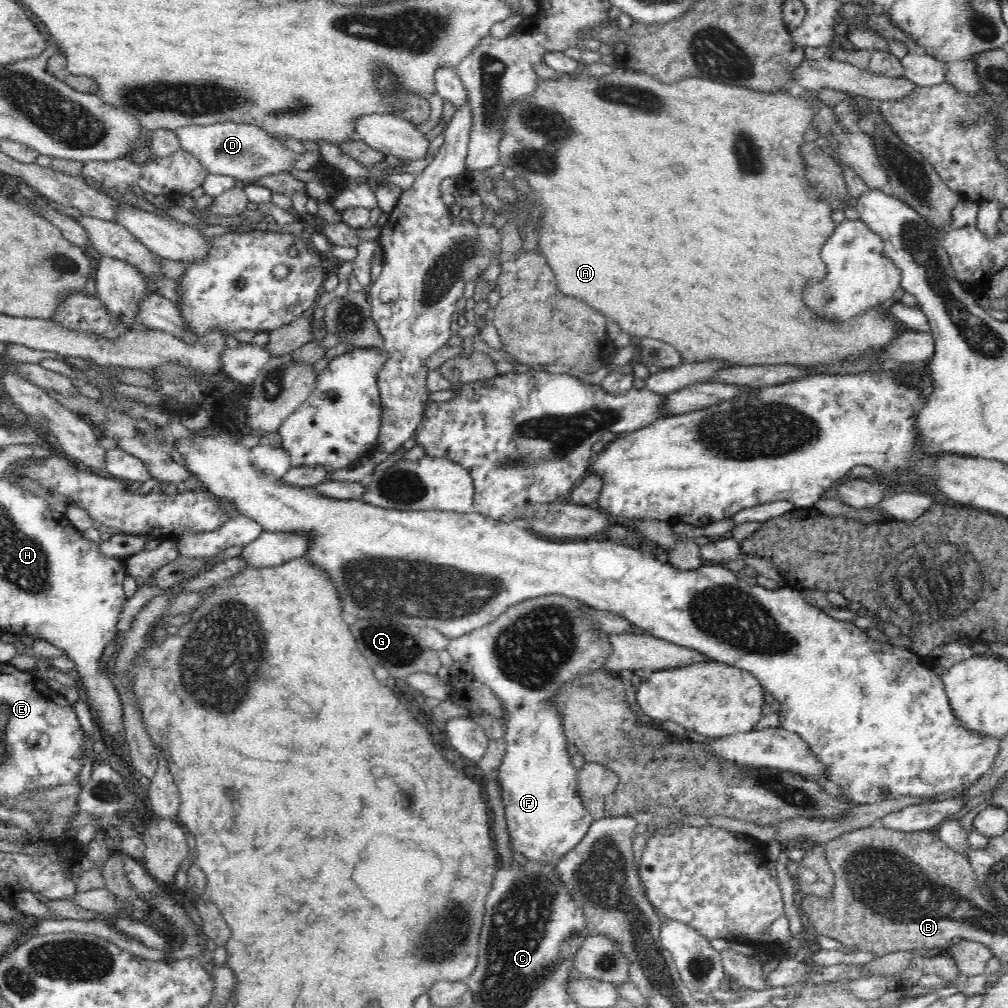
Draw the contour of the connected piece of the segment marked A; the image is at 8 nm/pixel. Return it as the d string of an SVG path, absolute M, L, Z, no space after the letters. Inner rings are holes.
M627 67L614 68L611 73L601 76L558 72L556 79L539 77L534 92L528 98L516 102L510 100L510 106L506 106L500 128L502 137L498 144L497 164L511 168L514 178L527 182L529 196L532 196L532 192L540 194L540 202L544 202L544 214L540 214L536 226L536 251L546 257L558 280L557 287L568 296L576 296L586 304L594 304L590 308L602 312L606 318L619 324L628 335L641 339L653 338L670 344L680 352L683 361L690 363L716 359L730 365L800 364L808 371L818 371L824 375L857 374L860 371L886 368L886 365L881 364L845 362L845 359L850 359L854 363L861 355L886 347L904 330L902 324L885 314L885 306L867 310L866 314L862 313L862 316L856 318L854 324L838 326L816 318L802 302L802 286L810 284L810 280L822 280L826 276L826 266L821 257L822 244L832 236L837 226L830 217L832 207L820 200L818 192L804 179L804 159L798 153L800 144L804 142L804 132L814 114L816 109L806 101L806 97L794 97L786 91L764 93L696 77L682 78L670 86L662 84L649 74ZM672 164L686 166L686 174L676 176L670 170Z

